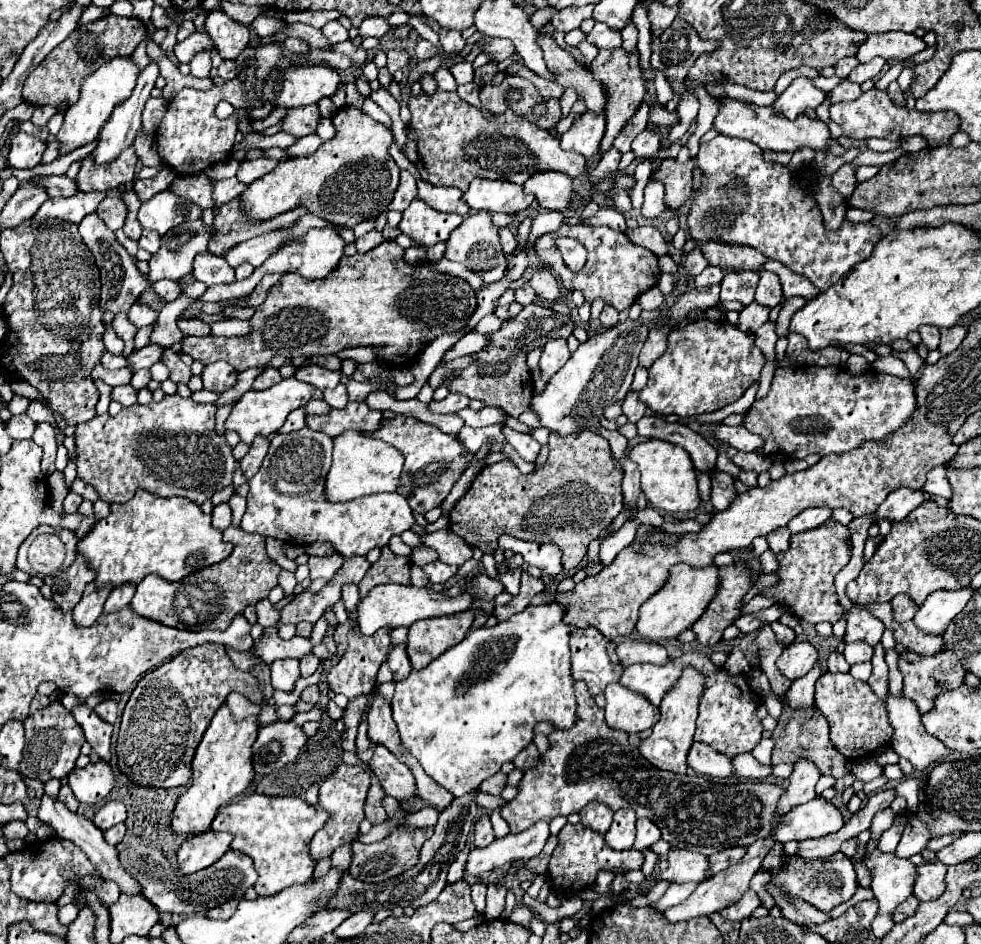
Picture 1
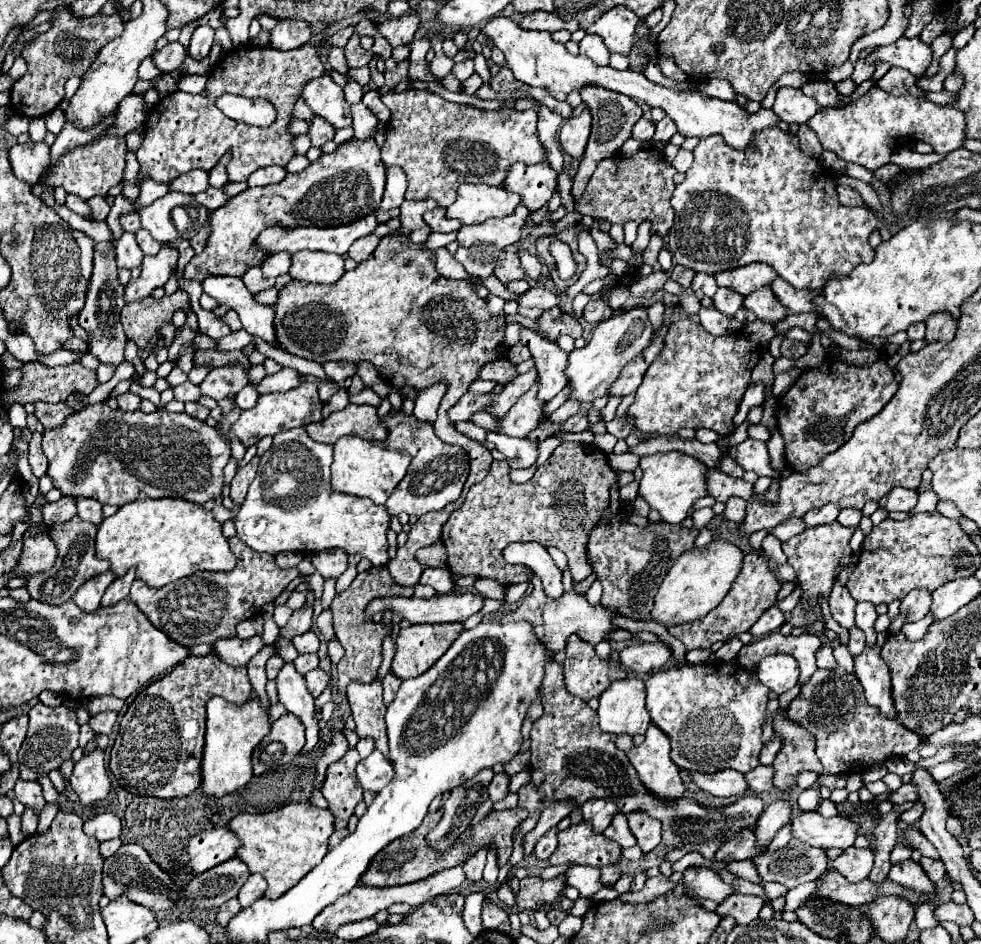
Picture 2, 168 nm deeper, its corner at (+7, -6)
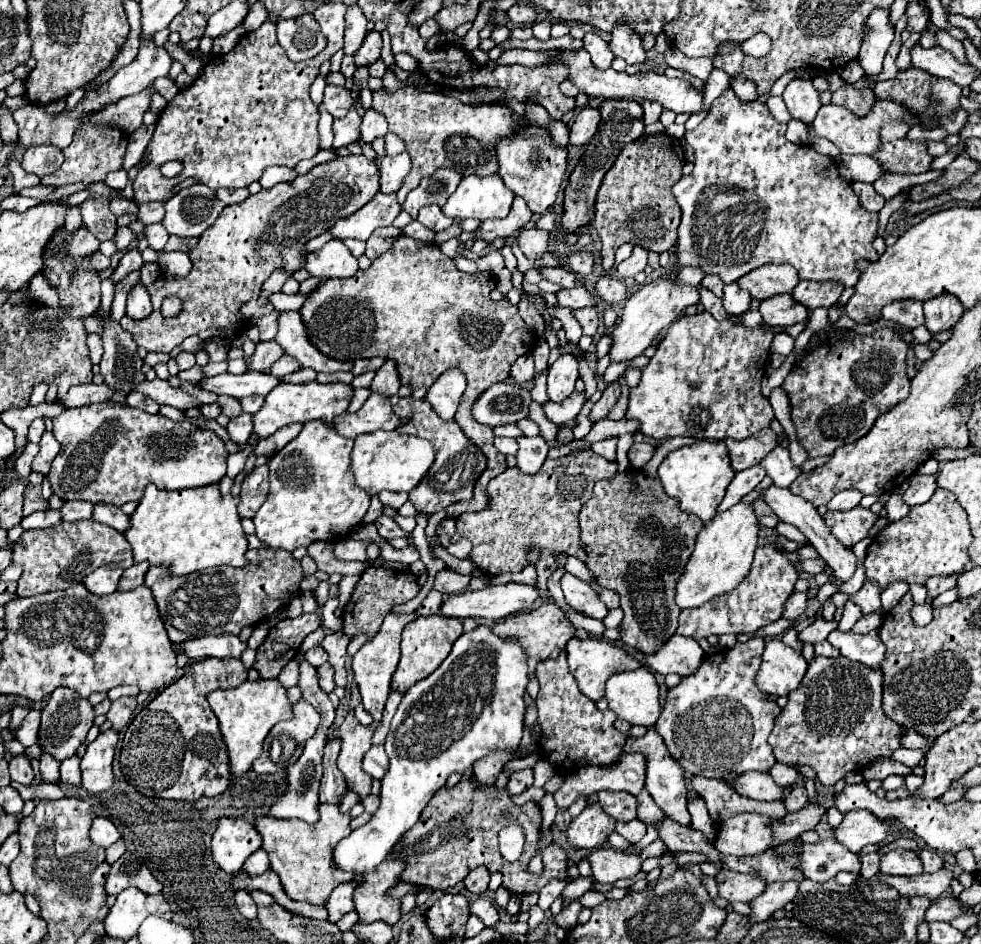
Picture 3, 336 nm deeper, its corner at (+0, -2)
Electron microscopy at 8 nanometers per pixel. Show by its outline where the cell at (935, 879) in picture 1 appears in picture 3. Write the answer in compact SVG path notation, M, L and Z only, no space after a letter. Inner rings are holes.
M890 850L882 856L880 872L892 876L912 876L922 874L922 860L912 850Z

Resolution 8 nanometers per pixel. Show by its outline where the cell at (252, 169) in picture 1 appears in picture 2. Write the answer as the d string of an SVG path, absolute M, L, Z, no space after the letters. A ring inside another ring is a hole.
M267 166L261 170L255 170L249 176L249 186L267 186L267 184L275 184L281 182L287 176L287 170L281 166Z

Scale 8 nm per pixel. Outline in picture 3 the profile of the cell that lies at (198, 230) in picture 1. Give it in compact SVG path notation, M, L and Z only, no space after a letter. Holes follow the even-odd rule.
M134 286L128 294L126 314L130 318L146 318L152 312L152 306L148 300L150 300L150 296L148 296L146 286Z

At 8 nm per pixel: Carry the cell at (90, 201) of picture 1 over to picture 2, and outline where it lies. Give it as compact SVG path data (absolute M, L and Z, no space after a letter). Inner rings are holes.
M93 196L93 198L89 200L89 206L91 206L91 212L93 212L95 220L105 220L107 214L109 214L109 210L111 210L103 196Z

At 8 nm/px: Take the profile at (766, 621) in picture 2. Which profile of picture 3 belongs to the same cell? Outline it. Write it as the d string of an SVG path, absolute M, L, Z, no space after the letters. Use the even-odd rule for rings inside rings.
M794 592L794 594L786 600L786 604L784 604L782 618L786 618L786 620L796 620L796 618L806 610L806 600L808 600L806 592Z

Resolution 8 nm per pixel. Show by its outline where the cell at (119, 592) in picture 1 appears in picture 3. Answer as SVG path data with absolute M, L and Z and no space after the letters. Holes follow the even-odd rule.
M140 562L140 564L134 564L130 568L124 570L120 582L118 582L118 590L132 590L132 588L138 588L142 582L144 582L144 574L148 570L150 564L146 562Z

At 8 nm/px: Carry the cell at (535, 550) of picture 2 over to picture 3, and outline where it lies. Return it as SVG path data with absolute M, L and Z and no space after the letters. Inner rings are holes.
M564 574L560 580L560 586L562 586L566 602L574 610L598 620L602 620L608 614L608 608L600 602L598 594L586 582L578 580L574 574Z

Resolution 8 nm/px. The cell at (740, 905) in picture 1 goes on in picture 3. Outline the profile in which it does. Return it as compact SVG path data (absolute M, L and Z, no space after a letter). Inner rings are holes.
M774 882L774 884L768 884L766 890L750 902L750 914L748 914L750 922L768 920L776 910L784 908L786 902L794 900L796 890L798 890L798 882Z

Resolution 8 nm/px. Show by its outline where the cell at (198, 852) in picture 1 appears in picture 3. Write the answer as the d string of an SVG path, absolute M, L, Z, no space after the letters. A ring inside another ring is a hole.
M222 818L212 836L212 860L224 872L236 872L260 844L262 838L252 828L252 822Z

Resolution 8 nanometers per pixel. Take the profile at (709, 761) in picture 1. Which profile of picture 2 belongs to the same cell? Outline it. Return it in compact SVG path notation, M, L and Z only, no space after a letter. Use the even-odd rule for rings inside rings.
M721 770L715 774L695 772L695 774L691 774L691 778L701 790L705 790L713 796L725 796L725 798L727 796L741 796L749 790L745 776L735 770Z

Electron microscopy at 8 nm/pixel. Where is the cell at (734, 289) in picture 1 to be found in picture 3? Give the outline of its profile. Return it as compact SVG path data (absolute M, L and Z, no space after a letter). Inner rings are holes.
M728 284L724 286L724 296L722 296L722 304L724 310L728 314L742 314L748 310L750 306L750 294L746 290L742 290L738 284Z

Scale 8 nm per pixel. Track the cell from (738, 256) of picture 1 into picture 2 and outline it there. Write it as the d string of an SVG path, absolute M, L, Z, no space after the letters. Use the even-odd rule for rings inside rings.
M749 264L743 268L715 274L715 280L719 286L731 288L741 296L749 296L751 292L763 286L769 286L775 278L777 278L777 272L769 264Z

